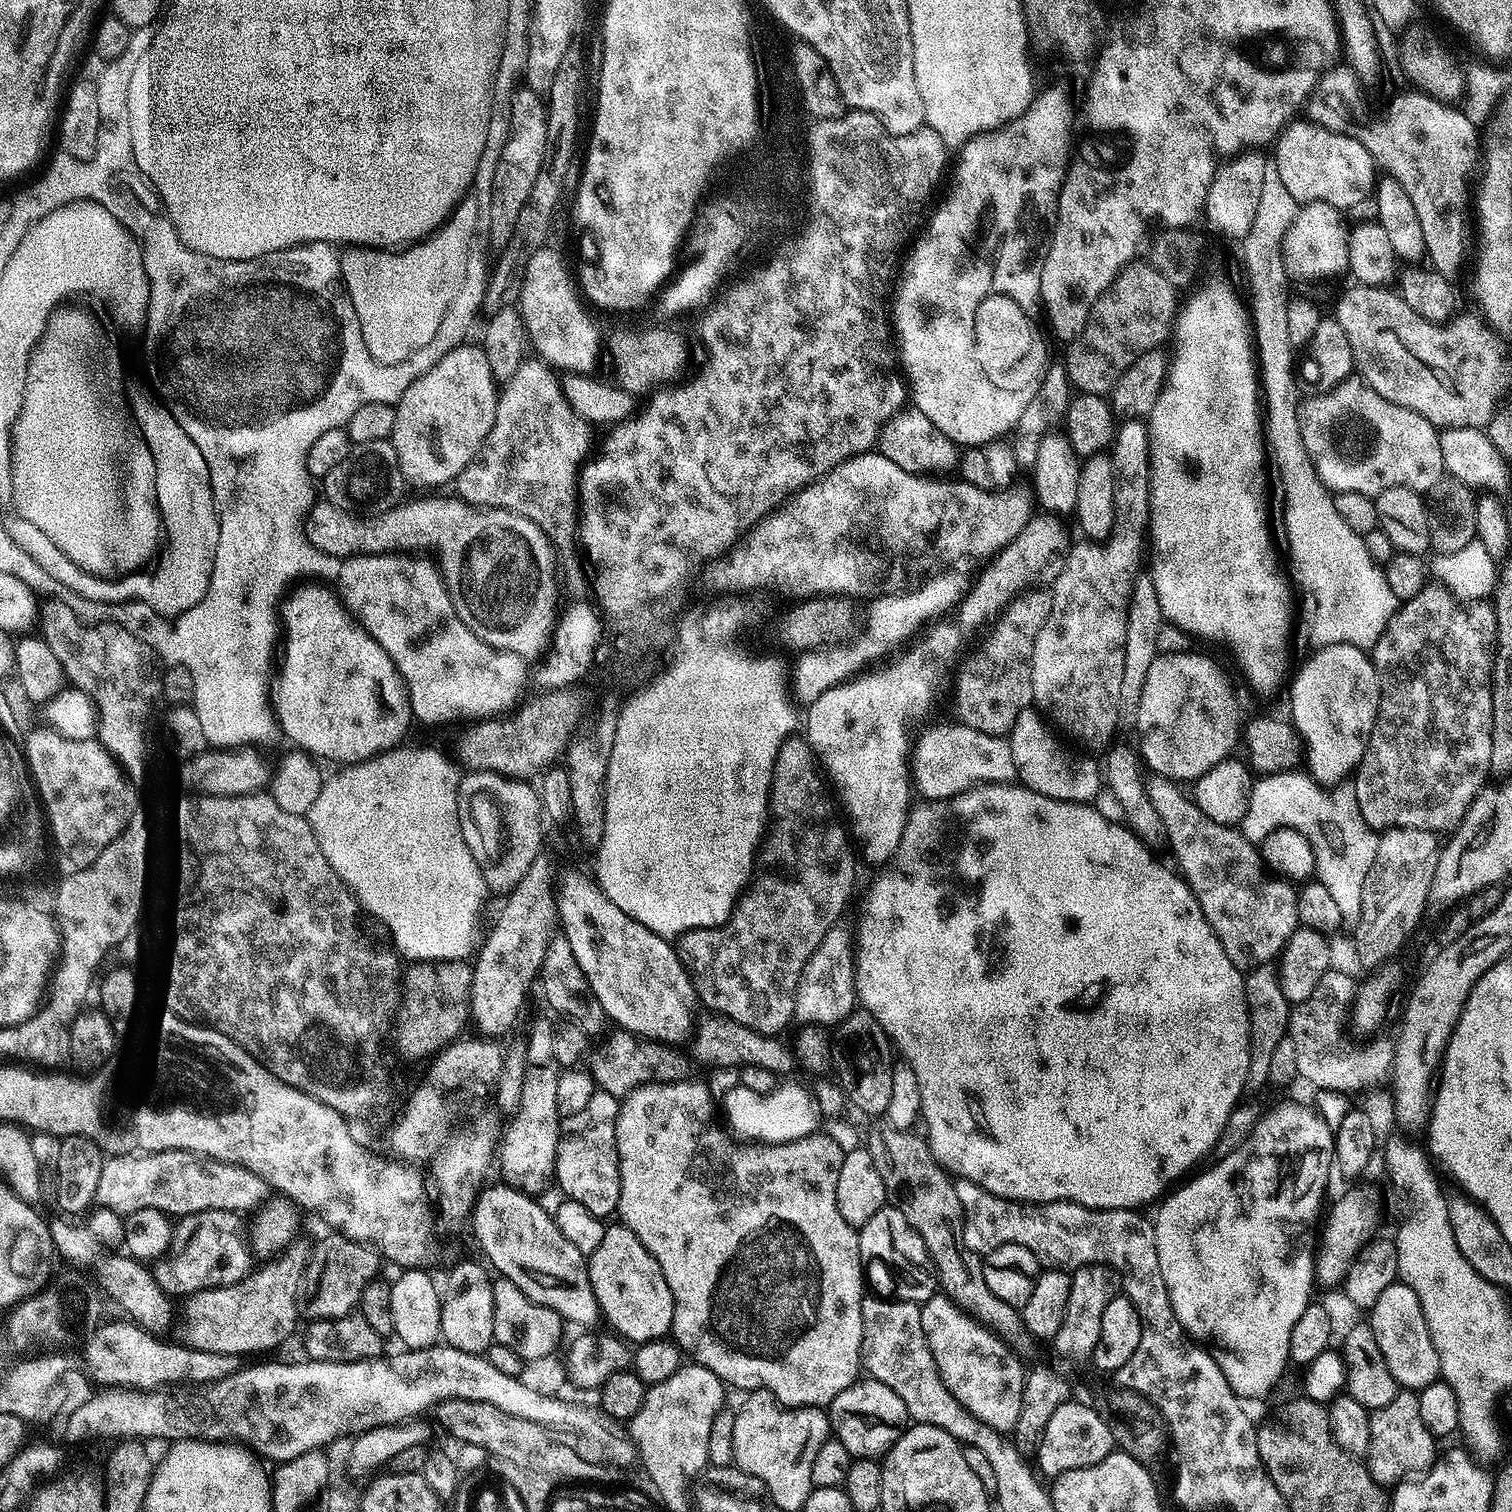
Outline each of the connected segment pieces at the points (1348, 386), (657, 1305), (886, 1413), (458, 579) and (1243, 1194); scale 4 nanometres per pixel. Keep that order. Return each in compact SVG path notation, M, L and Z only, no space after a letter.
M1349 378L1321 393L1321 396L1312 396L1309 400L1307 397L1301 403L1300 429L1306 454L1310 454L1310 462L1314 462L1318 478L1333 493L1353 492L1375 498L1382 494L1382 490L1390 490L1390 486L1406 486L1415 492L1428 494L1440 479L1445 479L1440 432L1436 425L1422 418L1422 414L1414 414L1414 410L1406 410L1406 406L1386 402L1382 394L1356 378Z
M609 1223L602 1234L602 1243L598 1250L587 1257L590 1286L594 1290L594 1298L600 1307L600 1315L606 1321L615 1335L631 1342L633 1345L645 1344L651 1340L667 1337L672 1331L674 1318L674 1298L670 1294L670 1286L666 1286L666 1278L662 1274L662 1266L654 1262L650 1250L638 1242L638 1238L625 1224Z
M861 1378L842 1390L838 1398L826 1405L826 1415L834 1439L842 1442L842 1446L846 1446L854 1458L861 1460L884 1457L910 1424L906 1402L902 1402L902 1398L898 1398L890 1386L871 1378Z
M440 494L425 495L428 496L425 500L409 499L377 516L356 516L320 498L309 507L308 515L304 518L304 533L308 535L310 546L322 554L341 558L420 550L423 544L436 544L441 558L438 564L448 592L452 595L454 608L458 610L458 618L462 618L462 622L466 622L466 626L470 626L470 630L474 630L474 634L478 634L478 638L490 646L510 650L525 658L539 657L549 645L558 616L558 576L554 571L552 543L546 534L542 534L542 530L538 530L538 526L534 526L534 522L530 522L530 518L522 514L501 508L475 508L473 504L467 504L452 494L436 495Z
M1304 1104L1284 1106L1270 1115L1267 1113L1264 1117L1261 1117L1261 1120L1254 1126L1252 1133L1250 1133L1248 1137L1246 1137L1245 1140L1243 1140L1242 1143L1233 1150L1233 1152L1219 1157L1219 1160L1216 1162L1218 1164L1214 1168L1206 1169L1201 1176L1193 1175L1191 1179L1184 1182L1189 1182L1189 1184L1181 1183L1175 1190L1169 1191L1167 1195L1159 1201L1158 1207L1160 1207L1160 1209L1157 1210L1156 1216L1154 1215L1156 1245L1158 1246L1158 1270L1162 1270L1162 1282L1166 1282L1166 1290L1170 1294L1170 1302L1174 1306L1174 1314L1178 1318L1180 1325L1183 1326L1184 1331L1187 1332L1193 1340L1203 1342L1205 1345L1211 1346L1215 1349L1214 1355L1218 1362L1218 1366L1222 1370L1222 1374L1226 1378L1226 1382L1230 1382L1230 1386L1236 1392L1237 1396L1243 1398L1245 1401L1256 1400L1259 1396L1266 1395L1267 1392L1283 1378L1284 1371L1286 1371L1287 1368L1290 1368L1290 1361L1288 1358L1288 1355L1290 1354L1290 1330L1294 1330L1294 1322L1298 1322L1298 1318L1302 1318L1302 1310L1306 1310L1306 1306L1313 1303L1314 1300L1314 1296L1312 1296L1312 1284L1314 1285L1314 1281L1316 1280L1316 1258L1314 1255L1314 1236L1312 1240L1312 1223L1315 1222L1316 1215L1320 1212L1320 1199L1324 1196L1324 1187L1328 1184L1328 1175L1330 1175L1331 1172L1332 1174L1334 1172L1334 1132L1333 1129L1326 1126L1326 1122L1322 1119L1319 1112L1313 1110L1309 1105L1308 1108Z

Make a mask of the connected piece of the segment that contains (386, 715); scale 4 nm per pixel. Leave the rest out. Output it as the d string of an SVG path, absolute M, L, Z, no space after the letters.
M323 583L303 584L293 587L282 600L284 661L279 661L278 671L270 680L270 699L279 731L285 732L299 751L321 761L337 760L340 766L362 764L381 752L393 751L414 724L402 674L335 591L323 588L328 587Z

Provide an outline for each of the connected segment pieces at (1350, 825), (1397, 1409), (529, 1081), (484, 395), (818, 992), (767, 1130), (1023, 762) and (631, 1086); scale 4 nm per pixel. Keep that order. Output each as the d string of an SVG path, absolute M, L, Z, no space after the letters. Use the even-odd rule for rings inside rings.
M1304 770L1261 775L1253 783L1248 813L1238 828L1254 845L1279 828L1293 828L1307 836L1316 856L1315 879L1327 886L1344 924L1352 926L1360 918L1364 883L1376 865L1380 838L1377 829L1371 828L1358 810L1355 787L1341 787L1333 791L1333 796L1324 792L1327 791Z
M1400 1390L1397 1391L1394 1402L1390 1402L1381 1408L1371 1409L1370 1415L1378 1422L1374 1422L1374 1426L1388 1426L1384 1428L1384 1432L1390 1434L1390 1446L1382 1446L1380 1438L1382 1438L1382 1428L1374 1428L1370 1430L1370 1436L1376 1436L1376 1450L1374 1450L1374 1462L1366 1462L1370 1474L1379 1484L1385 1486L1395 1486L1401 1480L1411 1477L1413 1474L1423 1474L1428 1471L1426 1462L1435 1464L1438 1459L1436 1453L1437 1437L1432 1435L1430 1430L1426 1430L1426 1422L1422 1422L1422 1410L1420 1409L1420 1398L1415 1391ZM1382 1420L1388 1420L1394 1424L1382 1424Z
M540 1016L528 1028L528 1048L524 1053L524 1081L522 1082L522 1098L515 1109L516 1117L504 1136L504 1145L498 1148L498 1166L504 1171L503 1183L509 1188L519 1188L520 1191L529 1194L538 1194L549 1187L550 1179L556 1171L556 1147L560 1141L560 1121L562 1117L558 1112L558 1084L562 1069L554 1054L554 1042L556 1041L557 1029L546 1017Z
M465 342L450 350L430 370L426 370L417 380L410 382L402 398L394 406L394 430L391 442L398 450L398 462L402 462L402 474L409 485L417 484L424 490L436 490L439 484L451 485L456 476L478 454L490 426L494 426L498 382L490 370L490 361L486 358L479 343Z
M837 926L829 930L826 938L810 956L796 995L795 1019L801 1025L839 1025L857 1007L856 999L856 949L854 936Z
M781 1083L778 1088L778 1094L763 1096L754 1094L754 1090L746 1090L739 1086L733 1086L724 1096L724 1116L728 1119L728 1124L732 1127L732 1132L736 1136L741 1136L744 1142L759 1142L761 1145L769 1144L789 1144L798 1138L806 1138L817 1131L816 1128L822 1121L822 1113L815 1095L808 1092L800 1084Z
M1026 707L1022 714L1018 714L1010 733L1010 743L1016 767L1015 775L1019 783L1055 800L1072 800L1075 804L1095 801L1092 799L1099 794L1100 788L1102 792L1101 765L1097 761L1095 764L1088 756L1079 756L1078 753L1071 752L1055 734L1057 735L1045 723L1039 711Z
M623 1030L616 1035L618 1036L605 1046L596 1065L590 1068L595 1083L603 1091L623 1098L644 1084L677 1084L689 1079L688 1060L680 1053L683 1051L679 1047L659 1044L657 1040L646 1040Z

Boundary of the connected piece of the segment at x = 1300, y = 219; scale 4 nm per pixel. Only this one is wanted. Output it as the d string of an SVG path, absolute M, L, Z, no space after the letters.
M1326 202L1303 205L1294 218L1288 232L1284 266L1293 277L1305 276L1308 280L1322 280L1326 276L1336 276L1348 272L1347 249L1349 225L1344 225L1345 213Z

